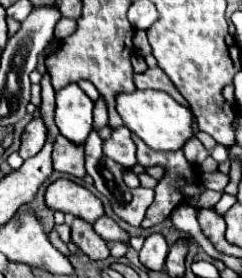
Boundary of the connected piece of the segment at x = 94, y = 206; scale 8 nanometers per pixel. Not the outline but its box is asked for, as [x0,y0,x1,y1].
[44,177,104,223]

